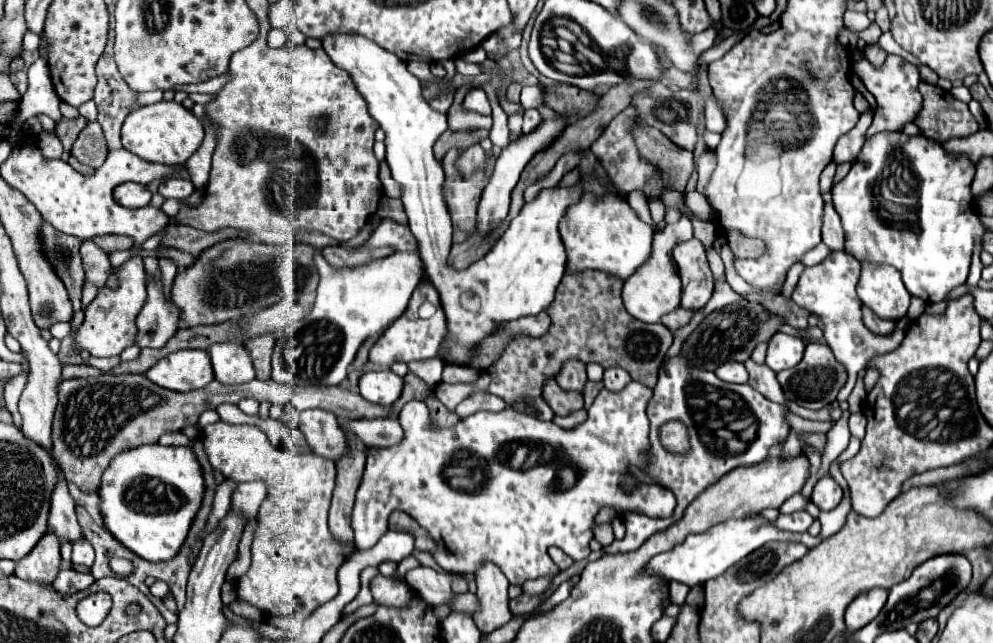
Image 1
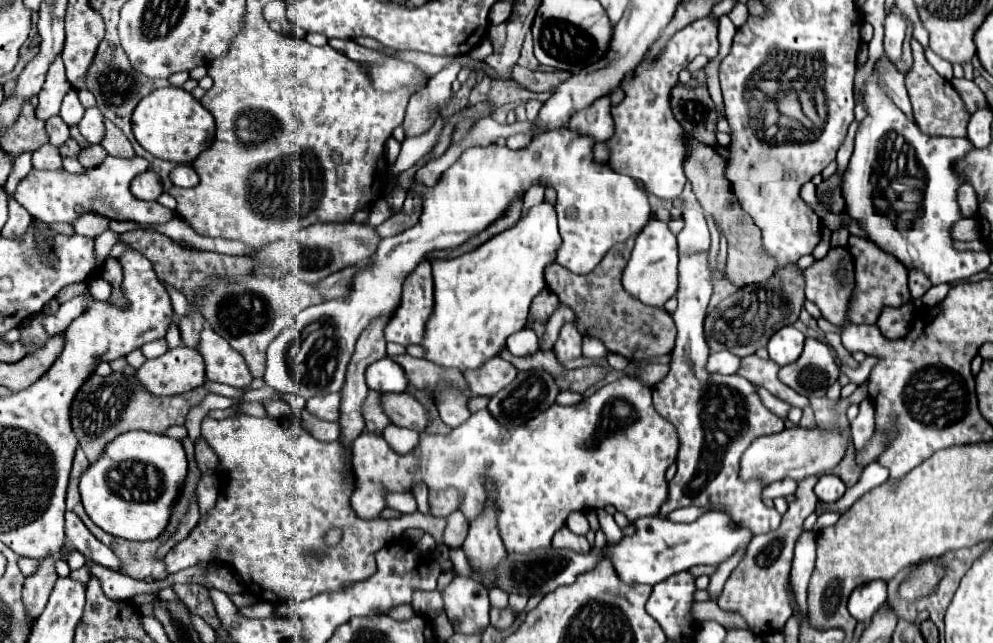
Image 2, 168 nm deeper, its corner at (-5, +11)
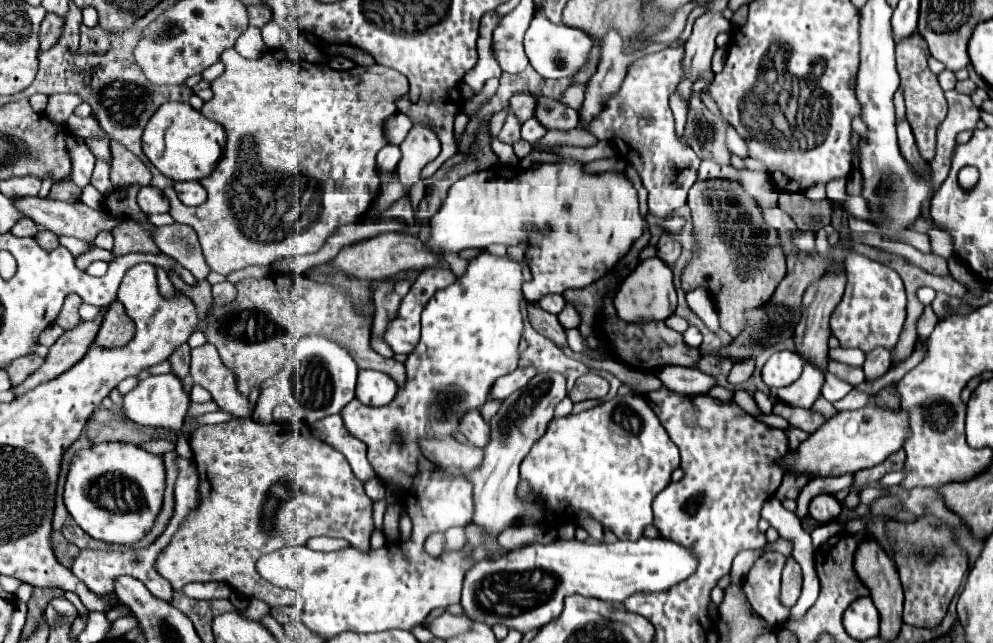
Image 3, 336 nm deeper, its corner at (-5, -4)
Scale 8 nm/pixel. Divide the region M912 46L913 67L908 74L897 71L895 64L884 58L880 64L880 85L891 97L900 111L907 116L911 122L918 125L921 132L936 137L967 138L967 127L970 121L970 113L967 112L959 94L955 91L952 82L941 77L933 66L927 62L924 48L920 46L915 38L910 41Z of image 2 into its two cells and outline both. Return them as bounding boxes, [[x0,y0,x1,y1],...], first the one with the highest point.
[[904,38,970,138],[880,58,914,122]]

